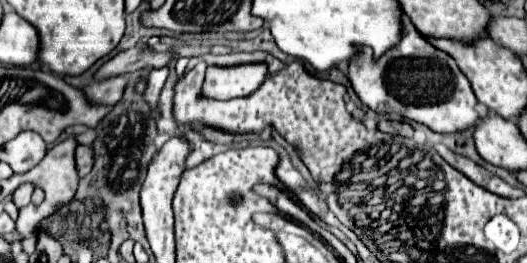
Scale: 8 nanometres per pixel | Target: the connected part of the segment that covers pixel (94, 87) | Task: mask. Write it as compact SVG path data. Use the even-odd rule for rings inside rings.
M113 76L101 82L93 82L85 88L85 96L93 104L117 104L123 96L127 82L129 82L127 76Z

